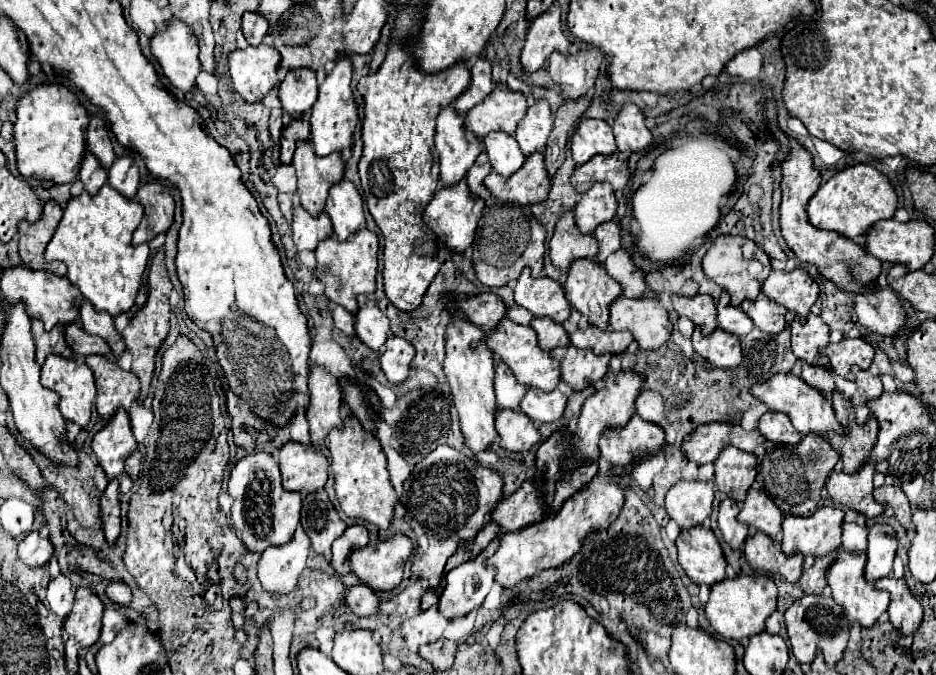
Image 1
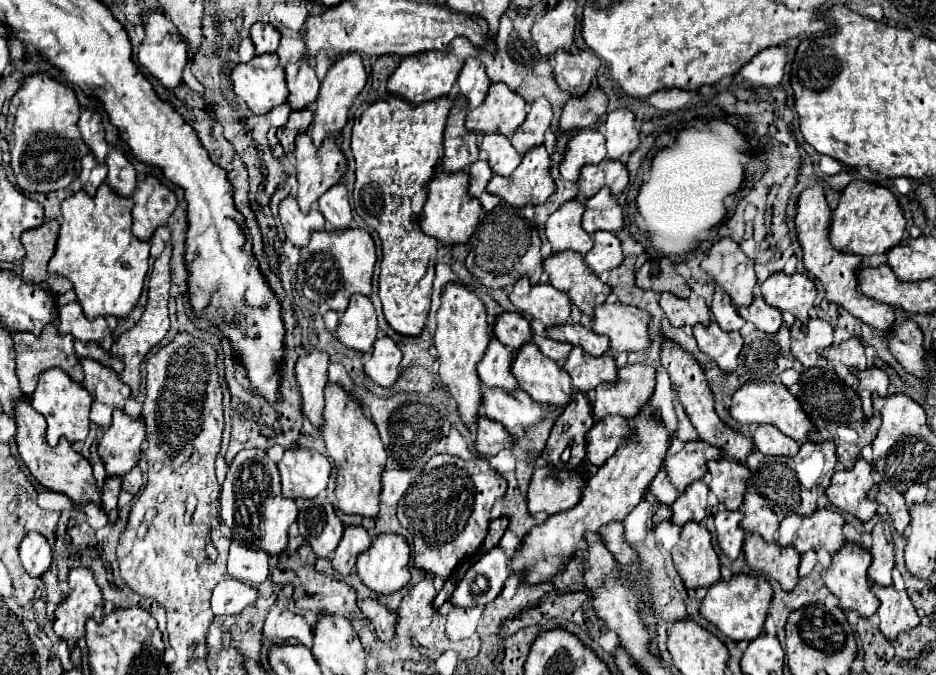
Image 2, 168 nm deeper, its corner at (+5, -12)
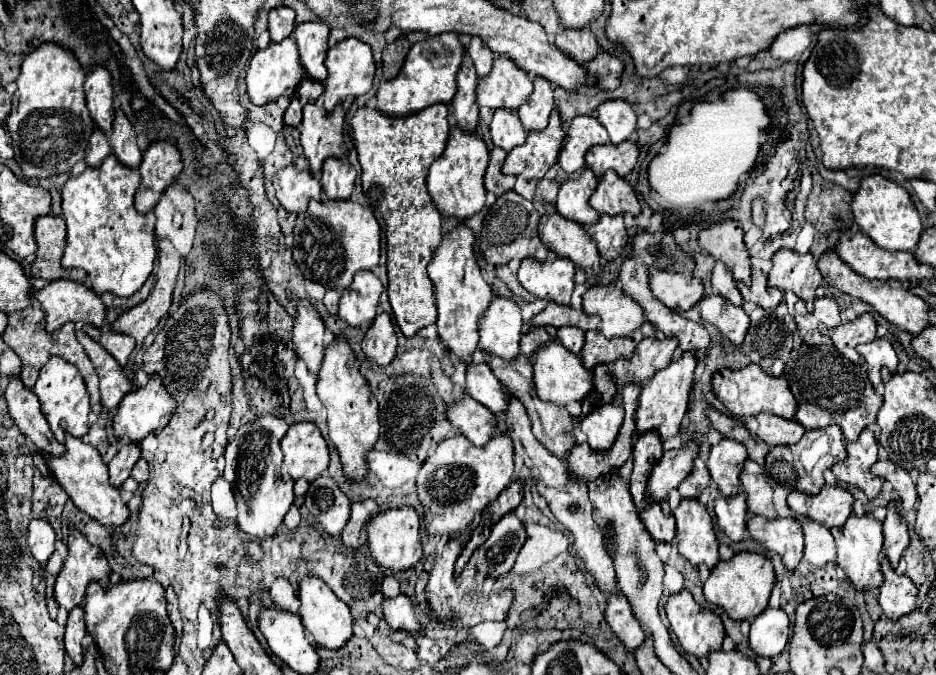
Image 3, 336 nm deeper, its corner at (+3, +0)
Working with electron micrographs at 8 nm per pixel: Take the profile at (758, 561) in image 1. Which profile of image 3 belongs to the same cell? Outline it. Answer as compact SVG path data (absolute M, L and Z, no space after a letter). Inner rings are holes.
M751 516L747 530L767 550L777 552L789 570L797 568L803 558L803 528L797 518L775 516L767 520L763 516Z

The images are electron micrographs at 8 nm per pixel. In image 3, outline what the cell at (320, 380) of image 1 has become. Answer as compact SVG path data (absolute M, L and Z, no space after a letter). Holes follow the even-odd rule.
M299 300L295 326L293 326L293 344L299 358L305 360L309 372L313 374L317 374L317 370L321 368L321 358L325 352L323 332L325 324L317 308L309 300Z

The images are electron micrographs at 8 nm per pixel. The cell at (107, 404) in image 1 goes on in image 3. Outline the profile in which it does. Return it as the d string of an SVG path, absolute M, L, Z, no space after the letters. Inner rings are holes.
M81 328L77 330L77 340L83 344L83 348L89 354L89 358L95 366L95 372L99 376L101 404L107 410L115 410L121 404L123 396L129 394L131 388L133 388L129 378L125 376L123 368L115 362L115 358L103 346L99 346L99 342L89 338Z

